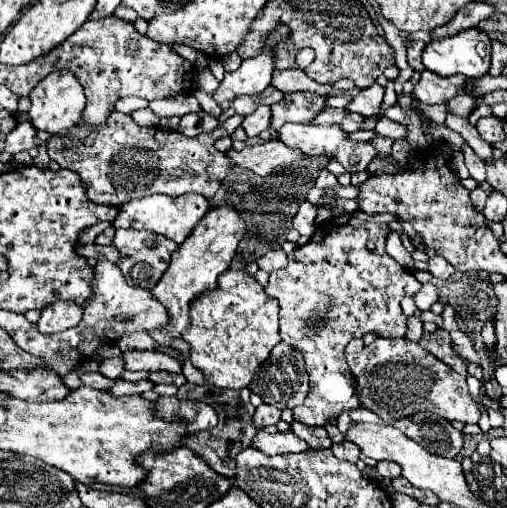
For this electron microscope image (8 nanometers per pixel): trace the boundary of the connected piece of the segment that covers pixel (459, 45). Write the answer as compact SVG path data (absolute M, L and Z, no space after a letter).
M470 28L452 38L432 40L424 48L422 62L440 76L462 74L480 78L490 70L490 38L484 32Z

